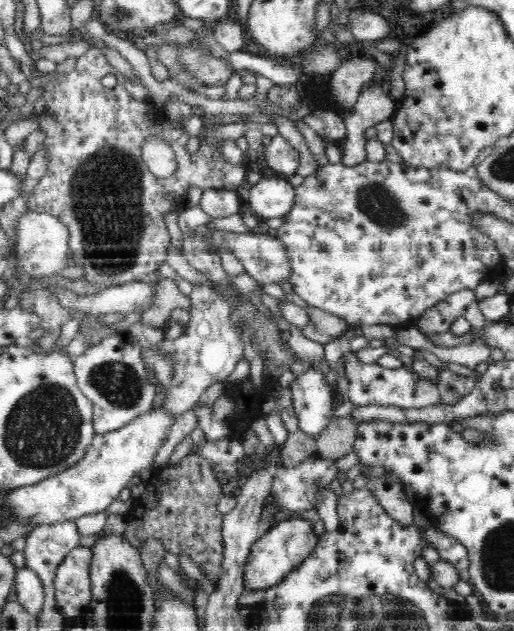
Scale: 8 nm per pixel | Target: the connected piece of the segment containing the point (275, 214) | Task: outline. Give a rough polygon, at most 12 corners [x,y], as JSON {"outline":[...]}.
{"outline":[[263,177],[249,191],[249,208],[263,223],[285,218],[295,187]]}

